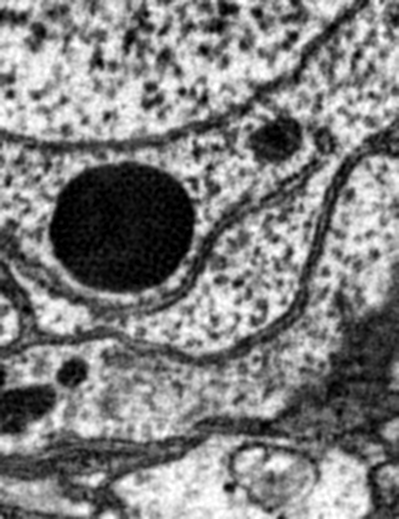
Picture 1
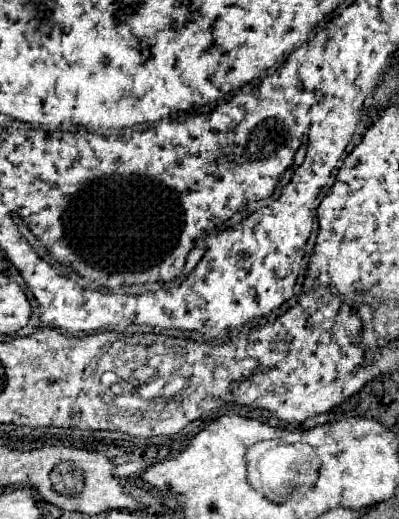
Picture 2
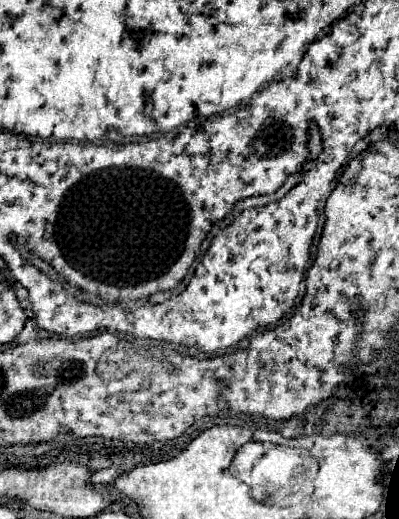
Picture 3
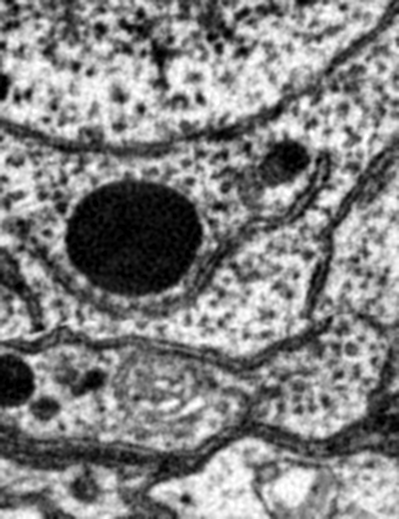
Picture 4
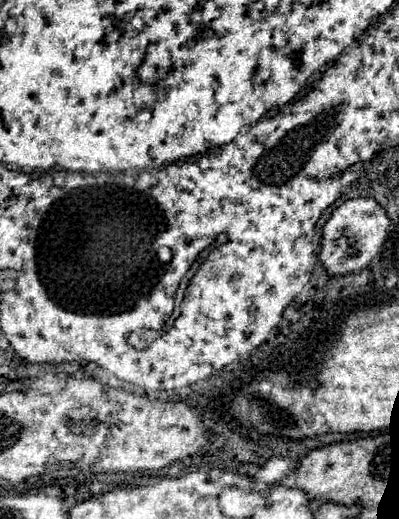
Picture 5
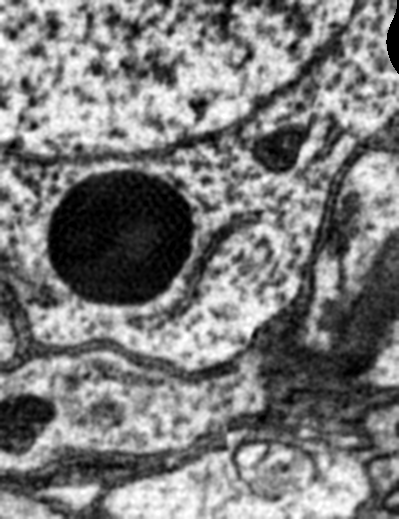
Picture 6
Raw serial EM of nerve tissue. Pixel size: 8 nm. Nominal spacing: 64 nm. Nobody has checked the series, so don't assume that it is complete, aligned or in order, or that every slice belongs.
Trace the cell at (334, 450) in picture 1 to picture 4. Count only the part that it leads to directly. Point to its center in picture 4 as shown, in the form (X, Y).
(217, 512)

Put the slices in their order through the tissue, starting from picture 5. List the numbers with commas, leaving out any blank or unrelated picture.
5, 6, 1, 3, 4, 2

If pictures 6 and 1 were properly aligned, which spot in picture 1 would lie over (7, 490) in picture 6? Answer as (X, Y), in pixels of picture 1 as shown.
(9, 481)

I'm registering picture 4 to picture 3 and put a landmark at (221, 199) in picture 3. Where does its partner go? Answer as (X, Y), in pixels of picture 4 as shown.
(233, 219)

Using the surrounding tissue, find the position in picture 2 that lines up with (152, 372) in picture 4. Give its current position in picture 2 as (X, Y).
(127, 360)

